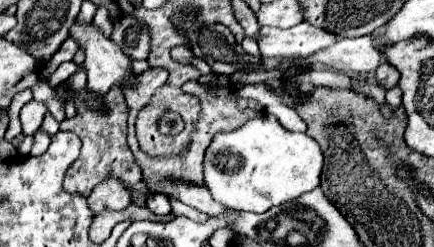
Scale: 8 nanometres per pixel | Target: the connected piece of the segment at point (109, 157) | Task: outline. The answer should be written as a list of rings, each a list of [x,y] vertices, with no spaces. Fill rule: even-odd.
[[[113,88],[103,98],[105,98],[105,104],[109,106],[107,114],[99,114],[99,112],[93,112],[93,110],[87,110],[87,108],[79,106],[77,116],[73,120],[63,120],[61,122],[61,130],[77,134],[81,138],[81,142],[83,142],[79,158],[71,164],[69,172],[65,174],[63,184],[65,184],[67,192],[79,192],[83,196],[89,196],[91,190],[101,180],[105,180],[107,176],[117,176],[127,186],[133,186],[133,184],[141,182],[141,168],[137,166],[137,162],[133,158],[133,152],[129,150],[129,144],[127,144],[129,108],[125,104],[125,96],[123,96],[123,92],[119,88]]]

